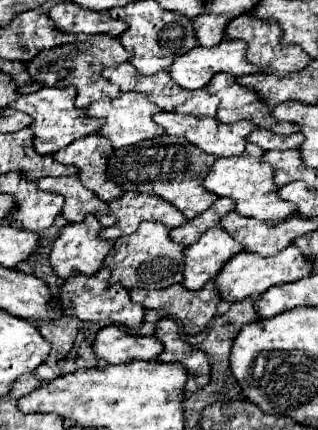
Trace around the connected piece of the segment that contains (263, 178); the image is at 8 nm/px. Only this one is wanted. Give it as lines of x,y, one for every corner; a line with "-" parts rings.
248,143
240,157
218,159
212,165
210,173
204,177
202,185
214,195
224,195
224,197
230,197
232,201
236,201
236,213
240,213
242,217
254,217
260,221
282,221
296,211
296,205
282,201
276,195
278,187
272,181
272,167
268,163
260,161
262,153
264,151
258,145

